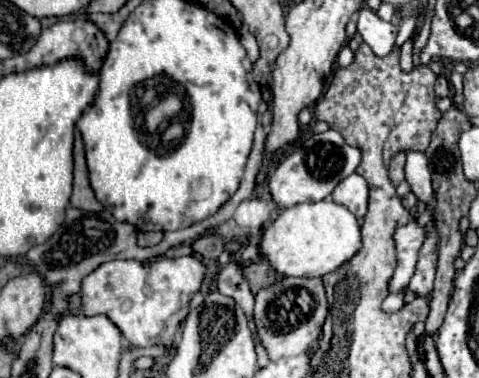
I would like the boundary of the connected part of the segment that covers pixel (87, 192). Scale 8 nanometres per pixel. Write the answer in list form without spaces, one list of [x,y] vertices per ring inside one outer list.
[[[78,130],[74,132],[74,192],[72,192],[70,204],[84,210],[84,212],[104,210],[104,206],[96,200],[96,196],[90,188],[90,182],[88,182],[84,146],[82,146],[82,136]]]

